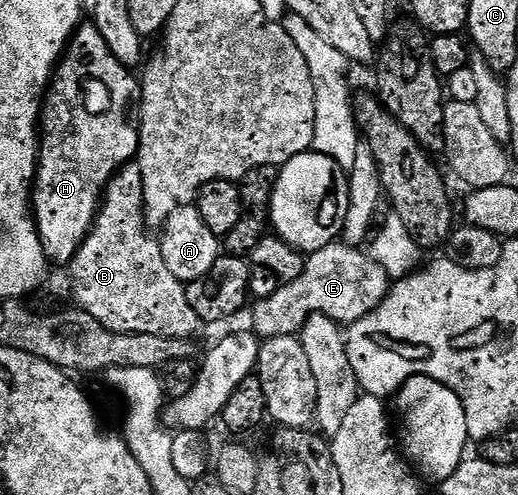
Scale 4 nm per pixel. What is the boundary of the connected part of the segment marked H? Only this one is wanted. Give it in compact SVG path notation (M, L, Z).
M85 23L78 28L73 34L73 39L69 43L67 50L62 56L56 70L55 76L47 90L47 96L43 102L43 122L39 127L41 135L41 155L37 161L37 179L33 188L31 198L31 208L37 222L37 233L41 236L41 241L45 247L45 256L49 258L54 266L65 265L72 266L75 255L79 251L79 247L83 247L83 243L87 239L93 225L97 222L97 212L101 208L101 202L105 196L106 190L109 188L110 181L130 164L141 152L141 114L139 112L139 102L141 99L141 86L138 78L133 78L134 70L128 65L124 65L117 58L108 46L108 41L104 33L97 28L96 24Z

